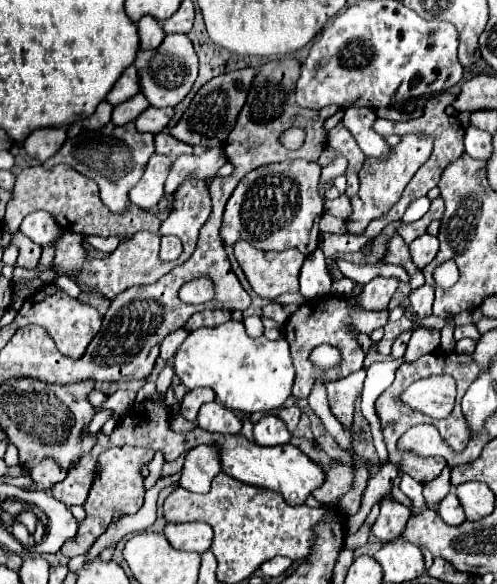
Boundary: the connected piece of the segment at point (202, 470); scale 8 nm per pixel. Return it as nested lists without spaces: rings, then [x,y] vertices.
[[[198,445],[188,451],[180,485],[194,493],[208,493],[212,479],[220,473],[220,447],[218,445]]]

